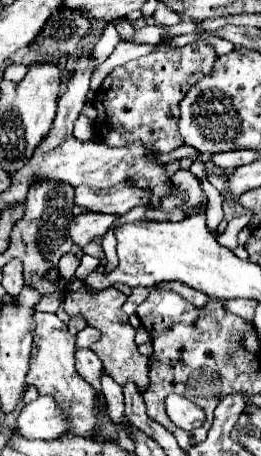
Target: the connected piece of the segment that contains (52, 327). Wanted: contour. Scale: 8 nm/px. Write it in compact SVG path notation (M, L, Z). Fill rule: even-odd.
M34 312L34 344L30 356L30 372L26 376L26 384L34 384L40 394L50 394L56 398L58 408L70 420L70 434L76 436L98 436L106 440L116 440L116 426L110 422L108 414L96 408L94 388L84 382L74 370L74 342L76 338L68 332L66 324L48 312Z

